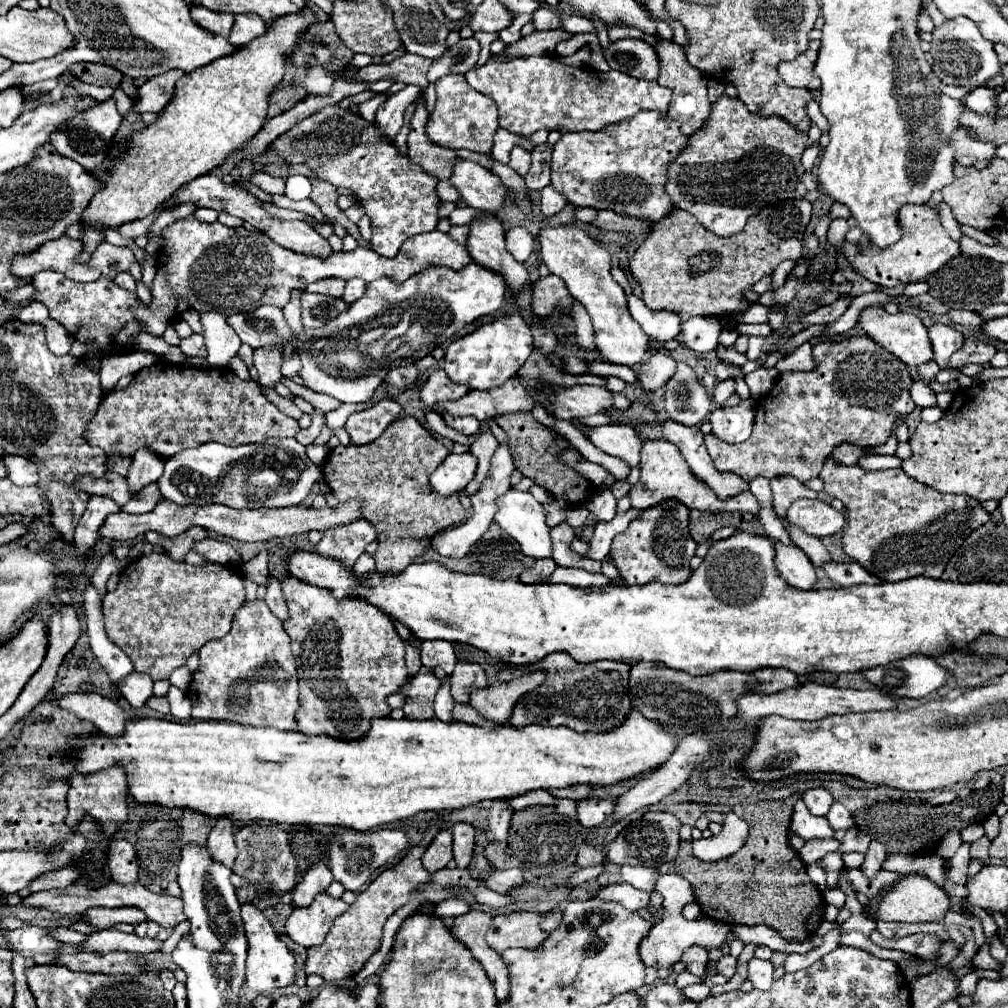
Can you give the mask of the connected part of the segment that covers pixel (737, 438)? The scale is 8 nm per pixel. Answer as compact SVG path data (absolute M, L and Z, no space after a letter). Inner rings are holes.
M747 398L733 408L717 408L715 412L711 412L709 422L717 438L733 444L745 442L751 436L753 418L755 418L755 402Z

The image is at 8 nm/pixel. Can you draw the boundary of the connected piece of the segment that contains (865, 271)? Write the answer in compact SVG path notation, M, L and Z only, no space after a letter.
M907 204L901 208L901 226L905 226L901 240L885 250L877 250L877 246L851 246L843 244L843 252L853 266L855 272L865 276L867 280L875 282L877 286L897 286L925 280L929 274L939 270L949 258L961 254L961 246L953 240L941 224L941 216L937 208L929 204Z

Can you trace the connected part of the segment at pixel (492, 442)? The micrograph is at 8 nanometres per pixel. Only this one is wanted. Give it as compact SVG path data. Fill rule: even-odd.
M481 432L477 438L473 438L473 444L471 444L469 452L473 452L473 456L477 456L479 464L477 464L475 478L465 488L467 494L477 494L483 480L489 476L489 462L491 462L491 456L493 456L495 448L497 448L497 438L491 432Z

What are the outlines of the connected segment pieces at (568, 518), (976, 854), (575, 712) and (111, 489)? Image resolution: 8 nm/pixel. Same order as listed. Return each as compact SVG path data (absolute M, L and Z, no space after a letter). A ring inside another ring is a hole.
M585 504L573 506L573 508L569 508L567 514L565 514L565 522L567 522L571 528L579 528L579 526L585 524L587 516L589 516L589 510L585 508Z
M987 836L979 838L977 842L973 842L973 846L971 846L971 858L983 858L985 860L989 856L989 844L991 844L991 840Z
M553 652L529 668L509 666L507 670L499 672L497 678L501 682L508 682L535 668L545 668L547 678L537 690L525 694L525 698L517 702L513 710L513 718L509 720L511 726L527 726L527 724L561 726L563 724L577 732L605 732L611 730L613 726L619 726L625 720L625 714L629 714L631 710L631 700L627 694L631 666L625 662L597 660L597 662L581 664L573 660L567 652Z
M107 472L99 480L95 480L95 478L81 478L81 490L89 492L89 494L105 494L105 496L113 498L119 506L129 502L129 498L133 496L129 492L127 478L119 476L115 472Z

